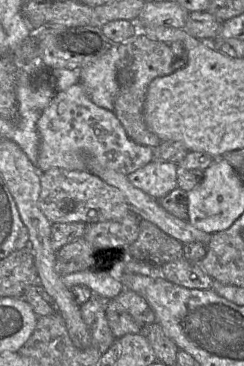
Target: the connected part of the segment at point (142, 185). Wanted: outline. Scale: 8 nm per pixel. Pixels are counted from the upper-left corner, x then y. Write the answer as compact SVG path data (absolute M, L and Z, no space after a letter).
M151 161L127 177L133 186L160 200L178 187L179 173L178 164Z

